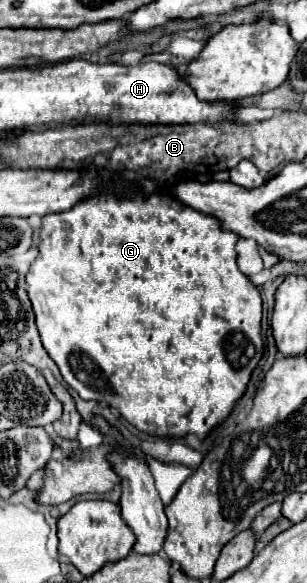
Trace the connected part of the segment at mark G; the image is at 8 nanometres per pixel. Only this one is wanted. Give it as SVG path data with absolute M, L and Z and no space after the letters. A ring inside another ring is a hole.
M130 184L124 186L128 196L120 198L112 188L96 192L92 198L82 198L78 204L66 212L46 214L42 218L40 228L40 244L38 256L32 262L26 284L28 284L28 298L32 302L32 310L36 314L36 326L42 338L42 344L50 358L60 368L60 374L68 386L72 386L80 398L96 400L102 406L114 406L118 412L134 424L138 430L146 434L180 434L180 436L160 436L160 438L184 438L186 434L196 434L200 440L208 436L208 432L218 426L226 416L232 412L234 402L244 394L246 384L250 380L252 370L256 368L258 360L262 358L262 334L260 334L260 320L262 320L262 298L258 288L238 270L236 266L236 242L238 236L226 230L220 230L220 222L216 218L196 212L190 206L184 206L180 200L168 196L164 190L144 194L140 186Z

